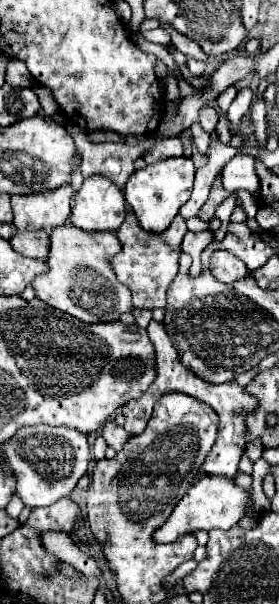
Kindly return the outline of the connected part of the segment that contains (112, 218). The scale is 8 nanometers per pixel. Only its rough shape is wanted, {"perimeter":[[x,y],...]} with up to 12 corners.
{"perimeter":[[93,174],[73,198],[71,224],[117,230],[127,202],[119,186]]}

